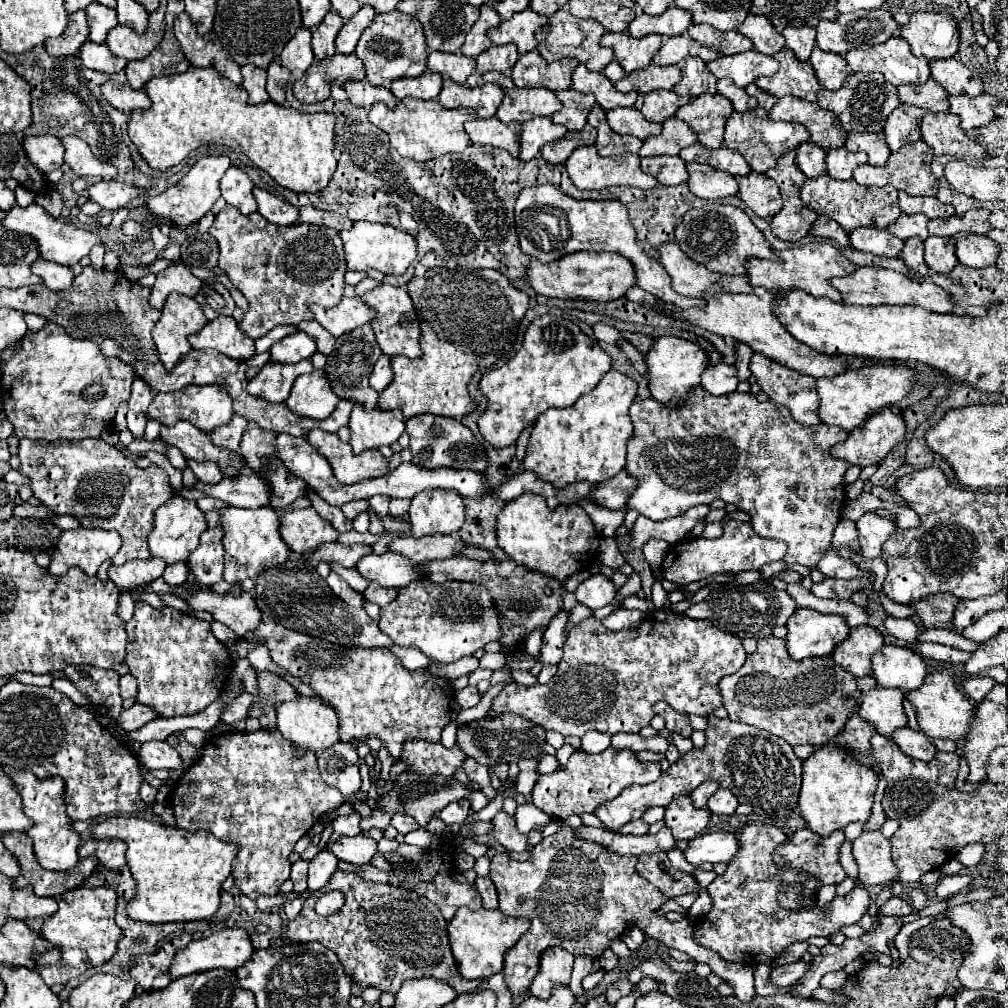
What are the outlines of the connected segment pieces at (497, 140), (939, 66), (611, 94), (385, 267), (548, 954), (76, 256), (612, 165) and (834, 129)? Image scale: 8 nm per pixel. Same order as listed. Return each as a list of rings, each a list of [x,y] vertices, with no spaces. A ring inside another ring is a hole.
[[[496,116],[486,118],[486,120],[476,118],[470,122],[464,122],[464,130],[474,144],[504,148],[514,158],[518,156],[518,146],[520,146],[520,142],[518,142],[520,140],[520,124],[518,122],[504,124]]]
[[[956,58],[930,62],[932,78],[936,78],[950,96],[978,96],[984,94],[984,82],[970,68]]]
[[[578,64],[572,76],[572,88],[584,92],[584,94],[594,94],[596,102],[604,108],[604,110],[612,110],[618,106],[634,106],[638,94],[636,92],[618,92],[614,88],[614,84],[602,74],[602,72],[590,72],[588,68],[584,68],[584,64]]]
[[[354,222],[354,226],[350,230],[340,232],[340,238],[344,242],[348,270],[368,272],[368,270],[376,268],[384,274],[400,276],[408,270],[408,266],[416,258],[416,240],[410,234],[406,234],[394,226],[372,224],[372,222]]]
[[[560,946],[548,948],[540,954],[540,968],[530,984],[530,994],[536,998],[548,998],[554,984],[570,984],[574,956]]]
[[[30,204],[26,208],[14,206],[14,208],[6,210],[2,226],[8,228],[8,230],[12,230],[12,232],[16,232],[16,234],[30,236],[36,242],[38,252],[40,252],[40,256],[44,260],[52,260],[52,262],[58,262],[58,264],[68,264],[68,266],[76,264],[80,258],[88,256],[90,248],[96,246],[96,244],[100,244],[100,238],[94,236],[92,232],[76,228],[74,224],[64,224],[60,220],[50,218],[40,204]]]
[[[584,146],[584,148],[578,148],[576,152],[572,152],[572,156],[566,160],[566,170],[568,170],[574,186],[580,190],[600,190],[606,186],[634,186],[634,188],[650,190],[658,184],[658,180],[654,176],[648,176],[642,172],[638,154],[626,152],[622,156],[602,158],[594,146]]]
[[[784,96],[778,104],[770,110],[772,120],[796,120],[806,126],[810,132],[810,140],[820,148],[838,148],[846,140],[846,132],[838,128],[838,120],[832,112],[822,110],[816,102],[808,102],[796,96]]]

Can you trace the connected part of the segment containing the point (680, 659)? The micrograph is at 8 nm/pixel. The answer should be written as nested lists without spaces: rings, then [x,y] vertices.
[[[656,610],[644,618],[638,628],[630,630],[606,630],[598,620],[584,620],[568,632],[564,642],[564,656],[558,664],[556,676],[540,686],[534,684],[530,688],[520,684],[510,684],[502,690],[502,694],[494,700],[492,708],[496,714],[514,712],[540,724],[544,730],[556,730],[562,736],[578,736],[582,738],[588,730],[600,730],[608,734],[616,732],[640,732],[654,718],[652,706],[662,700],[670,704],[676,712],[682,714],[698,714],[710,716],[720,704],[720,680],[726,674],[734,674],[742,668],[746,660],[746,652],[738,636],[728,634],[712,626],[708,620],[694,620],[684,614],[676,614],[670,610]]]

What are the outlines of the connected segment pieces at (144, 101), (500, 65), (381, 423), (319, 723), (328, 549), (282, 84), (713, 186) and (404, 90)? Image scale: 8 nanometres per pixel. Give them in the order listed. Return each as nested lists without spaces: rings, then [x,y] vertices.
[[[104,84],[102,86],[102,96],[106,102],[110,102],[114,108],[122,112],[132,112],[136,108],[150,108],[152,102],[144,90],[134,90],[130,86],[120,86],[120,84]]]
[[[504,44],[504,46],[490,46],[486,52],[482,52],[476,58],[476,70],[468,76],[468,86],[480,86],[482,84],[482,74],[496,70],[496,72],[510,72],[512,66],[518,60],[518,52],[514,44]]]
[[[354,404],[350,416],[350,432],[352,450],[354,454],[360,454],[364,450],[372,450],[382,444],[390,446],[392,442],[396,442],[404,432],[404,418],[402,412],[396,410],[366,410],[364,404]]]
[[[298,694],[294,700],[278,704],[276,716],[278,716],[278,730],[282,732],[282,736],[300,750],[322,750],[338,742],[338,716],[334,708],[322,702],[320,698]]]
[[[334,542],[334,544],[322,544],[320,548],[316,548],[316,552],[310,552],[306,558],[312,564],[338,562],[338,564],[342,564],[346,568],[352,568],[352,566],[356,566],[356,560],[360,560],[360,556],[370,554],[370,552],[372,552],[370,546],[362,546],[362,544],[344,546],[340,542]]]
[[[272,60],[272,64],[268,66],[268,82],[266,82],[266,90],[270,94],[270,100],[276,104],[284,104],[284,92],[286,92],[286,84],[290,78],[288,68],[280,66],[278,60]]]
[[[688,164],[688,186],[698,198],[722,198],[738,194],[738,182],[734,176],[716,170],[708,164]]]
[[[424,72],[418,78],[400,78],[394,80],[390,90],[392,94],[402,100],[402,98],[420,98],[420,100],[432,100],[440,94],[442,88],[442,76],[434,74],[434,72]]]

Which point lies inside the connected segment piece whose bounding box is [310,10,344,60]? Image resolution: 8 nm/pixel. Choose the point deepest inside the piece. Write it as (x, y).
(323, 35)

